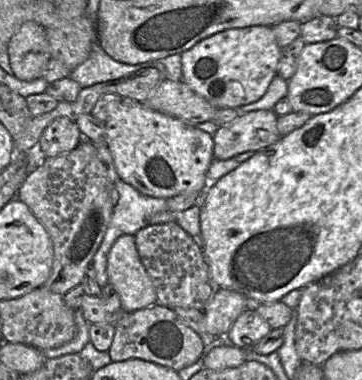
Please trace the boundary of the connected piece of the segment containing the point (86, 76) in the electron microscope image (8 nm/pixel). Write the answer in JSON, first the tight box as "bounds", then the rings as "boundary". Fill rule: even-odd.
{"bounds":[70,41,166,88],"boundary":[[[95,41],[89,57],[72,70],[70,78],[76,81],[82,88],[85,88],[102,82],[118,80],[144,68],[155,67],[158,68],[162,77],[166,78],[166,69],[161,63],[161,59],[135,65],[118,62],[111,58],[101,48],[99,43]]]}

